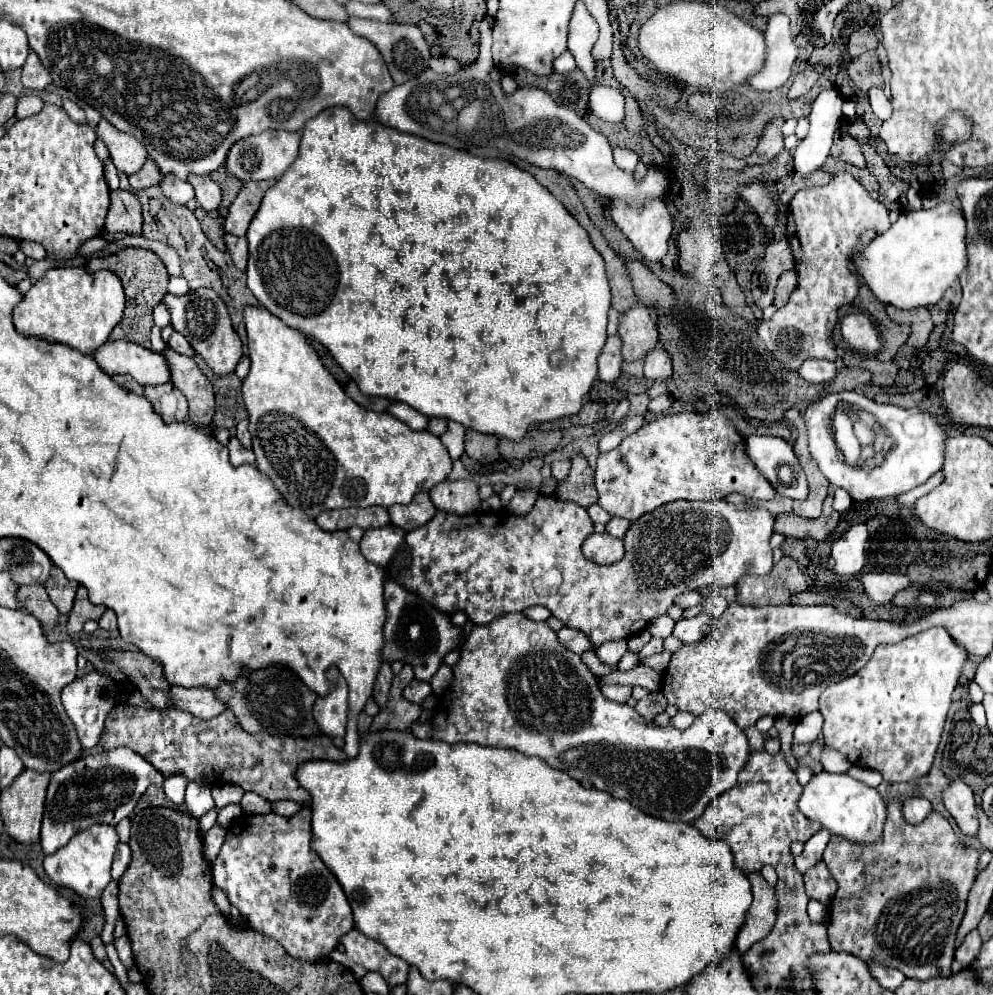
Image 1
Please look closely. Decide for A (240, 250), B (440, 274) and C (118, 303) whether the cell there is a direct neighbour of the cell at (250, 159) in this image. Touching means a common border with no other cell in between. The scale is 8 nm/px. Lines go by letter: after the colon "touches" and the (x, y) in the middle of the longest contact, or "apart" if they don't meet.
A: apart
B: touches (294, 160)
C: apart

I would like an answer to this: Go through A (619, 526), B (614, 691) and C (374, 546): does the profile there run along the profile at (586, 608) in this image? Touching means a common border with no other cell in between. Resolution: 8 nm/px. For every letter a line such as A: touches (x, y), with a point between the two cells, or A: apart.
A: touches (626, 530)
B: apart
C: touches (401, 541)

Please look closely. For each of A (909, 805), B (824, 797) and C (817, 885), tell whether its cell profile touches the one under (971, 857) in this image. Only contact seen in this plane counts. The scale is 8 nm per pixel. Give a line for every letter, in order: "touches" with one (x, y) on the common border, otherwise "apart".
A: touches (908, 821)
B: touches (868, 844)
C: touches (834, 881)

